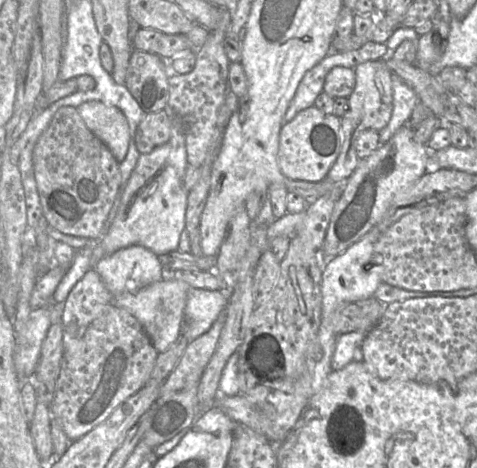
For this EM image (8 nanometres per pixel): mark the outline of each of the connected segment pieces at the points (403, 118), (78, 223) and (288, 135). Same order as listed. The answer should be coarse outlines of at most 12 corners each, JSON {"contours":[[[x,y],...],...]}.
{"contours":[[[391,72],[393,111],[379,131],[381,144],[408,123],[420,101],[414,90]],[[62,106],[33,150],[43,215],[100,239],[120,163]],[[313,105],[282,125],[280,170],[320,182],[341,152],[341,119]]]}

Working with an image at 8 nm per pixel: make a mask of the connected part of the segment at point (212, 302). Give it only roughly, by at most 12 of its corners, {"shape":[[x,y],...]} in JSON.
{"shape":[[190,288],[182,336],[206,333],[224,313],[229,291]]}

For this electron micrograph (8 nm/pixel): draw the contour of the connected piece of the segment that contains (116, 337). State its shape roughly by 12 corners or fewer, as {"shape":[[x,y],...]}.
{"shape":[[91,267],[65,299],[53,413],[71,441],[158,356]]}

